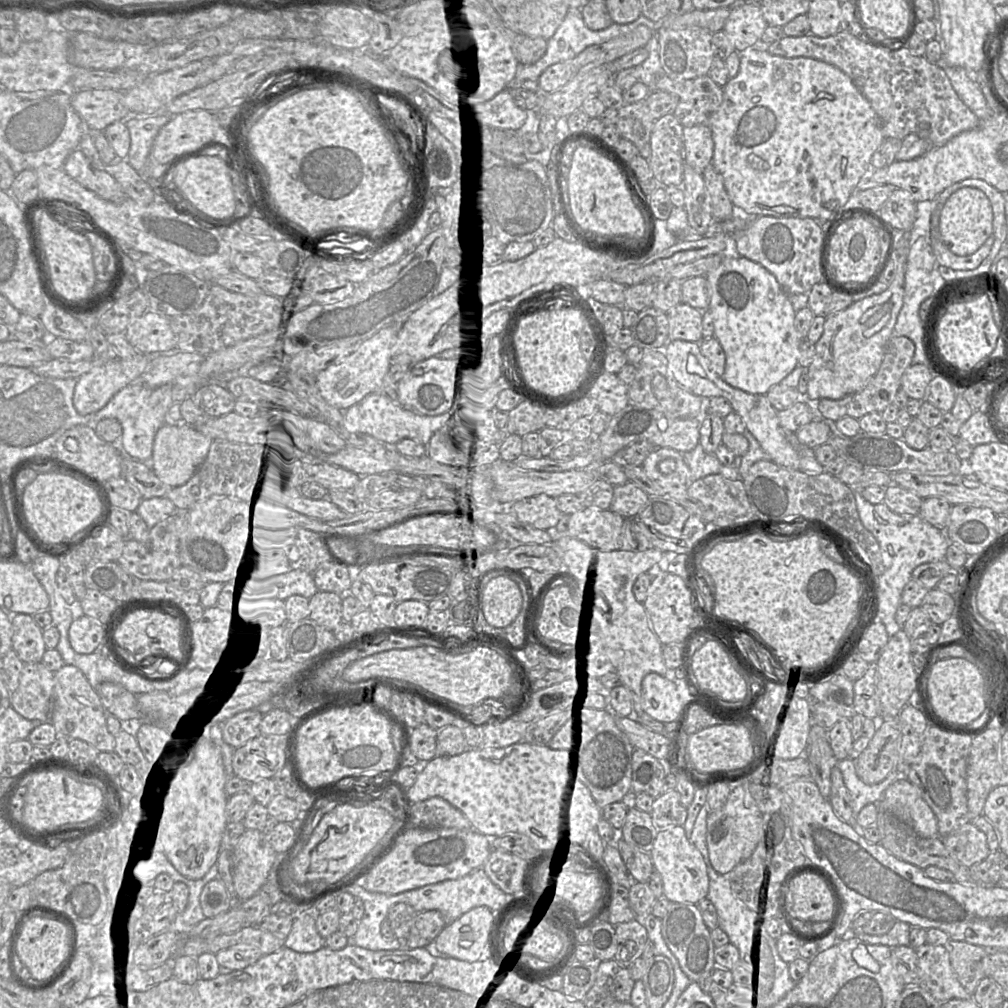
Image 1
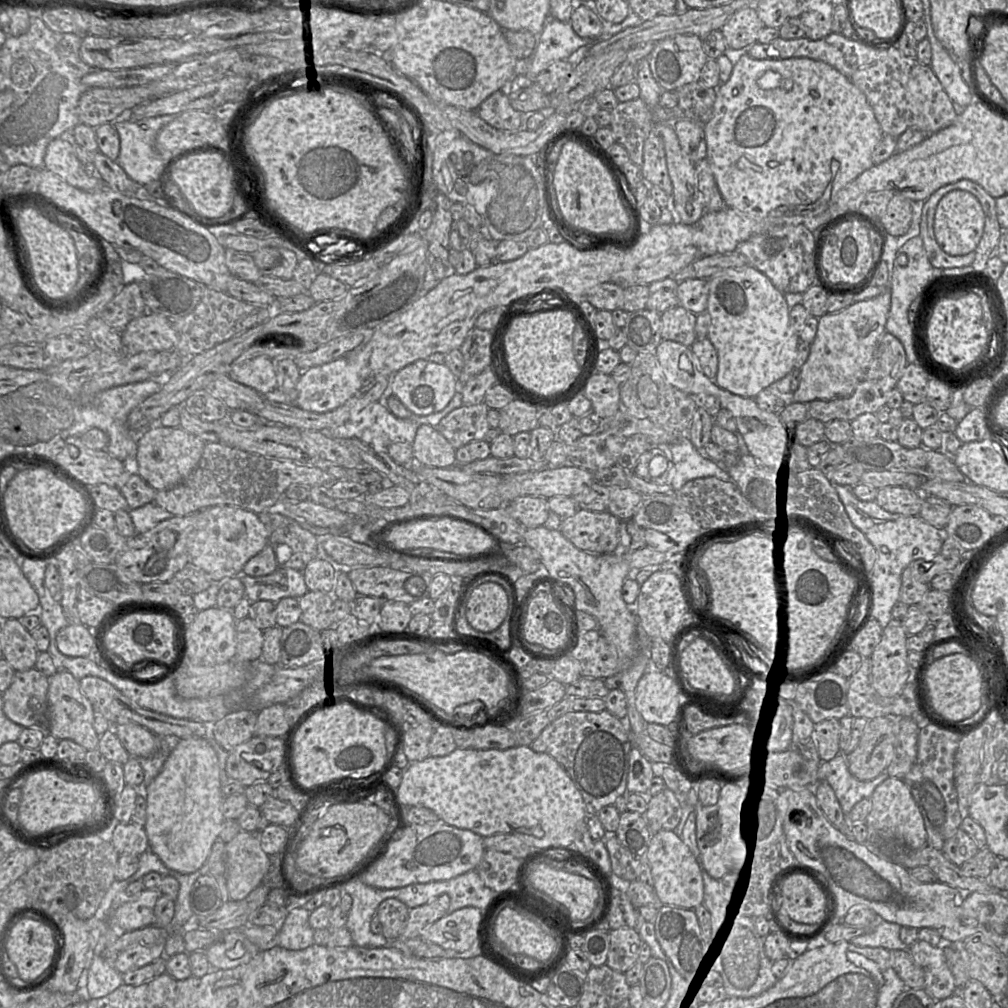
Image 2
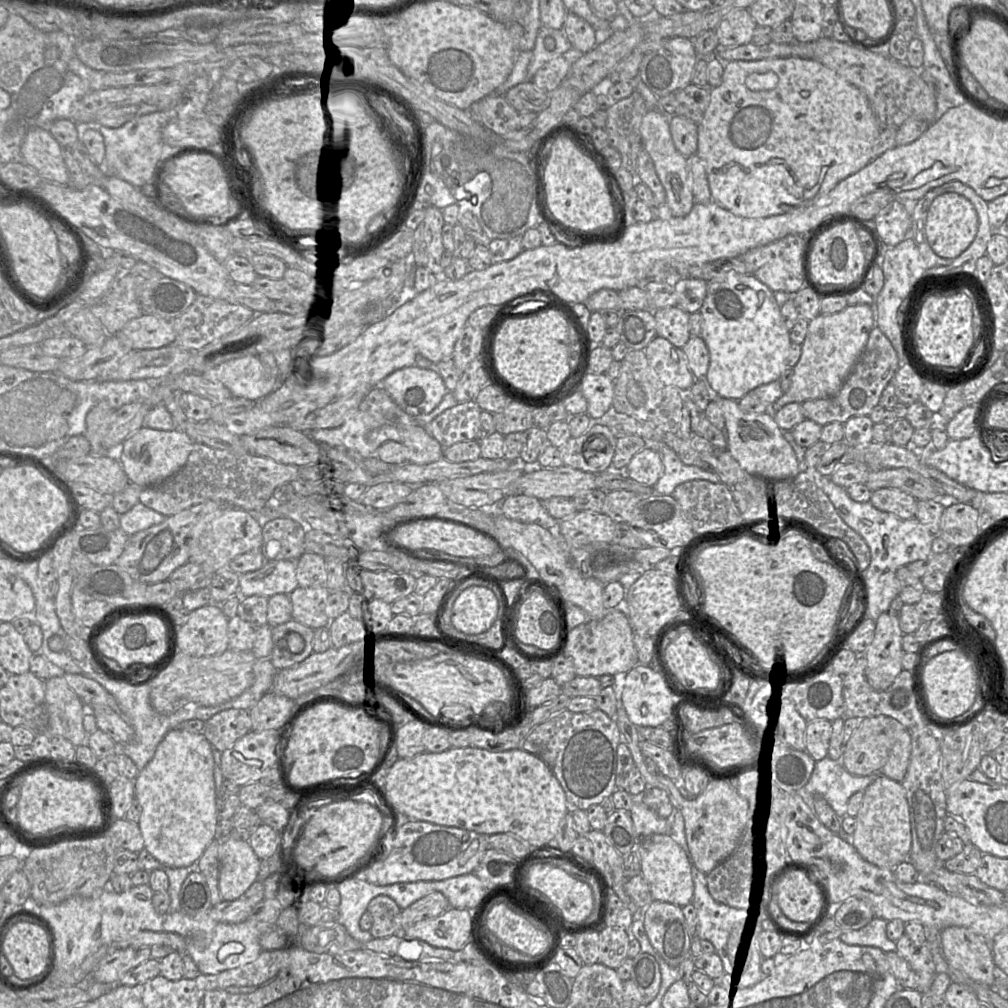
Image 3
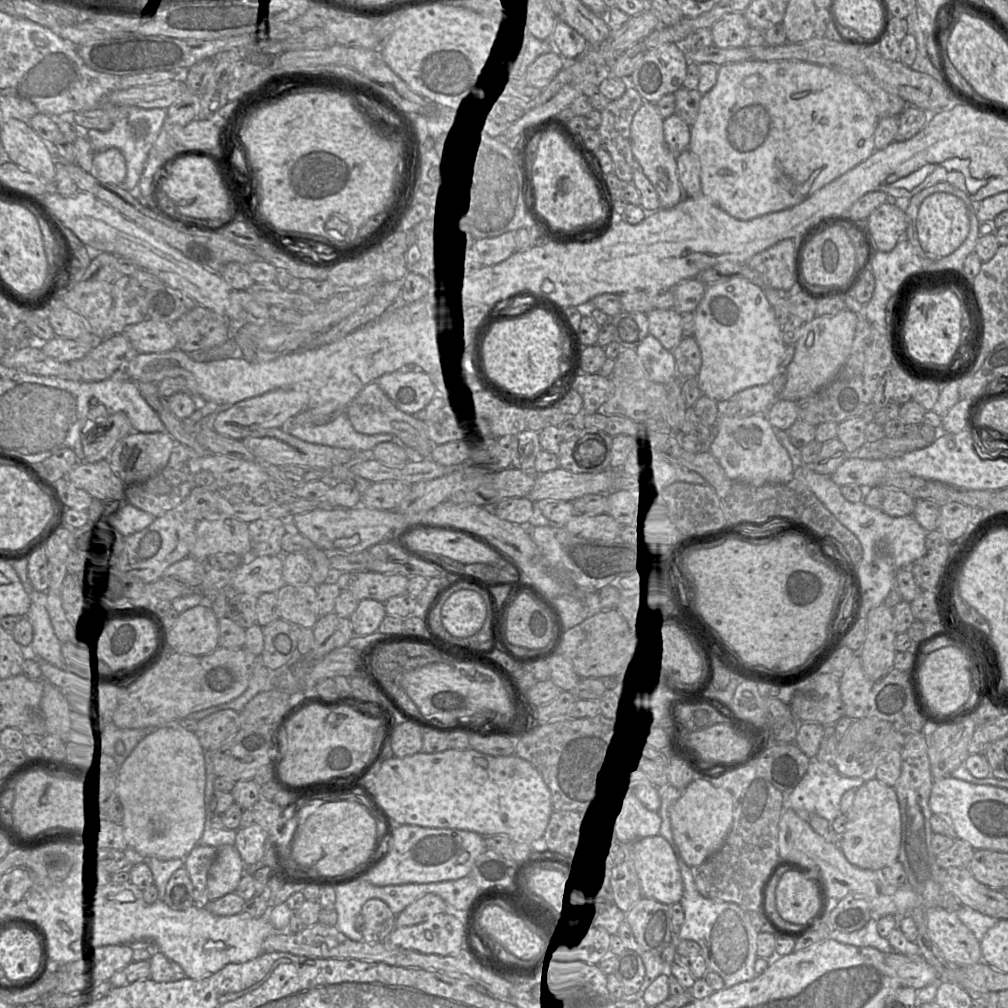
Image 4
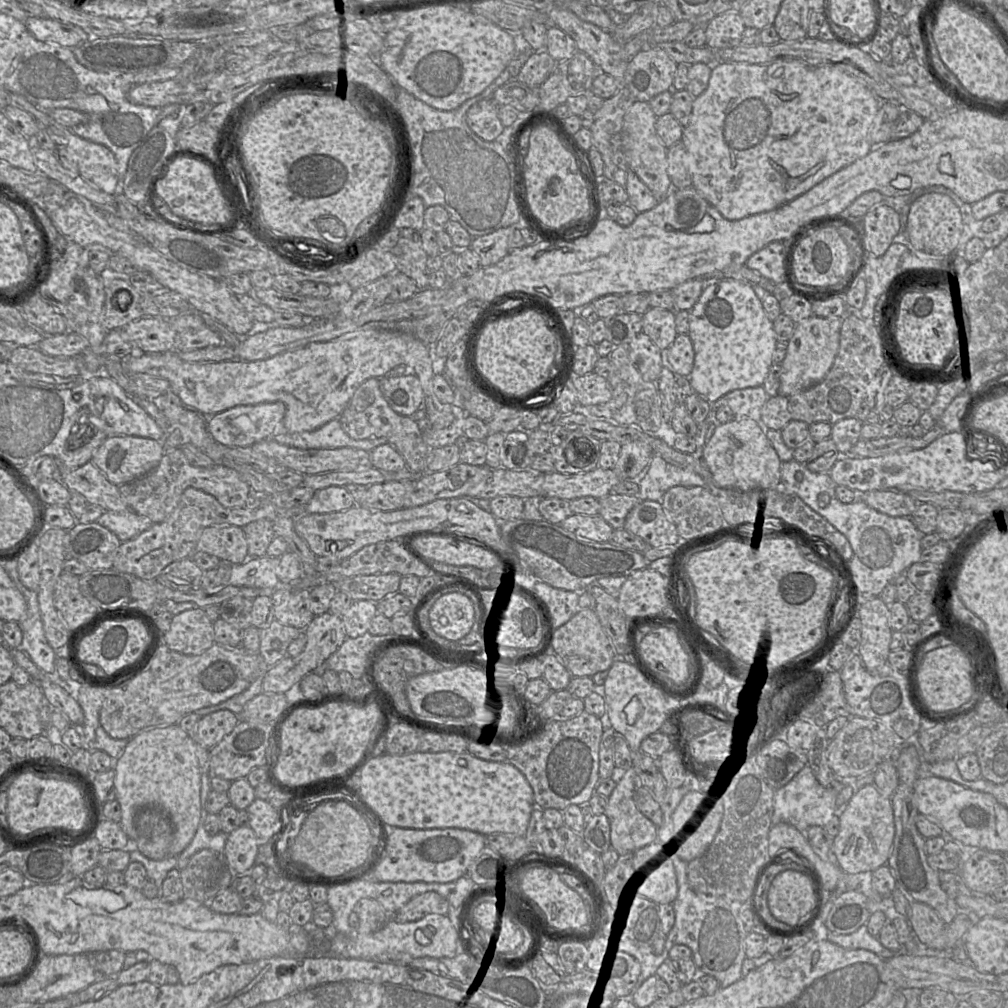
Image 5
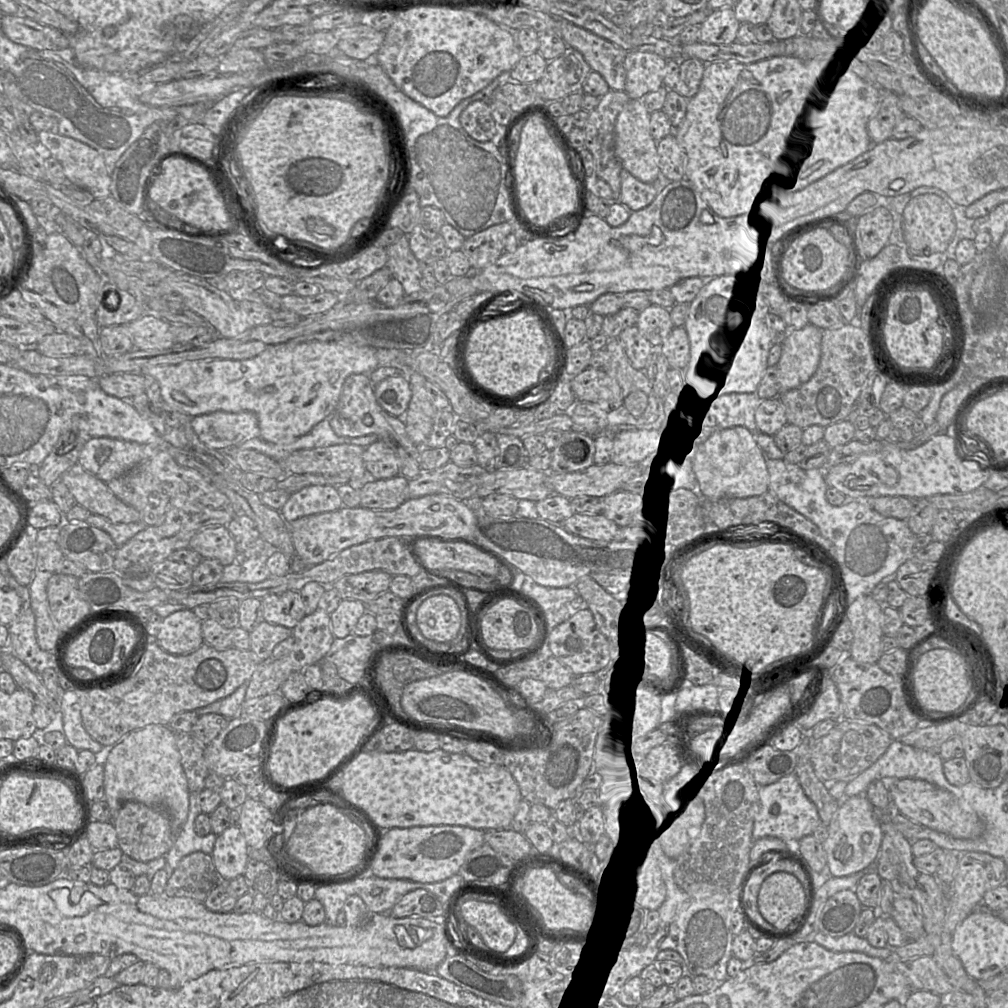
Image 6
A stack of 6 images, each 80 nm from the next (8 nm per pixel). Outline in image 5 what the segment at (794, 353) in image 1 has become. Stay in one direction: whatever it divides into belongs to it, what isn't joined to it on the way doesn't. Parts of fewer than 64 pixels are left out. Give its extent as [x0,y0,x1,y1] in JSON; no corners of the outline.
[687,280,778,403]

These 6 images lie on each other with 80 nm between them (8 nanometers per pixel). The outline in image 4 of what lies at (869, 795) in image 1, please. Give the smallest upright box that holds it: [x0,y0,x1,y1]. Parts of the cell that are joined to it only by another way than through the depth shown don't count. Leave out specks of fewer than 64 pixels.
[785,759,869,822]

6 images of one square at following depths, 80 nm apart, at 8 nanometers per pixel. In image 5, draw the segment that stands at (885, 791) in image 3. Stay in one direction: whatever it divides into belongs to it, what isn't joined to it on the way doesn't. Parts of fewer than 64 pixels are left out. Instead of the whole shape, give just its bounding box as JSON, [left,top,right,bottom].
[831,784,894,874]

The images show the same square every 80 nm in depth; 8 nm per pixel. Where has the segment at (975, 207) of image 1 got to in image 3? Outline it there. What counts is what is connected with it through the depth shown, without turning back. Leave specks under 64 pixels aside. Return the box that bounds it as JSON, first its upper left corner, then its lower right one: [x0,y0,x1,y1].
[925,193,979,259]

